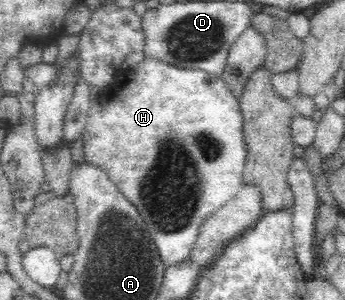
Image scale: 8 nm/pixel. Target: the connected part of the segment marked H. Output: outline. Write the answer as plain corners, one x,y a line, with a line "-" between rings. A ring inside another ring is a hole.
145,58
140,61
135,68
121,71
121,78
113,81
111,85
105,87
99,96
92,100
89,111
87,112
87,121
83,130
83,153
84,161
89,162
95,167
107,173
115,186
127,197
130,203
135,205
138,213
149,228
150,236
155,241
159,256
165,267
177,265
185,261
191,255
193,247
199,235
199,227
205,219
215,214
215,211
223,208
227,201
231,200
243,185
243,171
246,162
247,150
243,139
242,113
240,110
240,100
235,97
225,82
220,78
203,70
192,70
177,67
159,58

